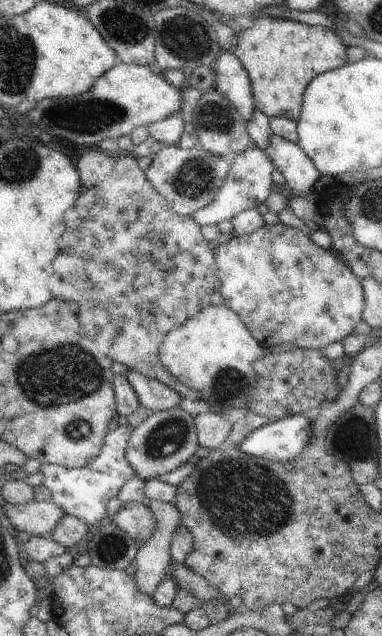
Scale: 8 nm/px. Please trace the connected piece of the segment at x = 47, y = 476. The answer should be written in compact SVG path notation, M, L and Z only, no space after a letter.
M123 425L115 428L113 432L109 431L97 458L81 466L60 468L57 464L41 464L39 470L43 474L42 484L51 491L51 501L57 504L64 514L75 516L87 525L97 525L106 517L109 501L117 497L124 484L136 475L126 456L132 430L129 425Z

